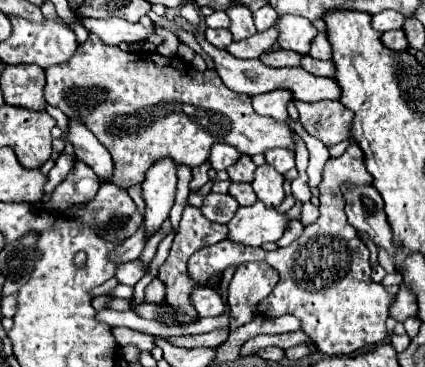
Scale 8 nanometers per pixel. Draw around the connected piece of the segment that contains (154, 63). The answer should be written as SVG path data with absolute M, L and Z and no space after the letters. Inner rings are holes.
M89 36L65 64L45 68L45 78L47 104L61 108L71 120L83 122L109 150L115 162L111 182L119 188L131 188L133 184L143 182L145 172L161 158L171 158L177 164L185 162L187 166L199 166L207 160L211 144L215 142L227 142L249 156L261 154L269 148L295 150L293 132L287 124L277 124L273 118L255 114L247 94L229 90L217 72L199 72L179 56L165 58L157 52L123 52L119 46L109 46L97 40L97 36Z

